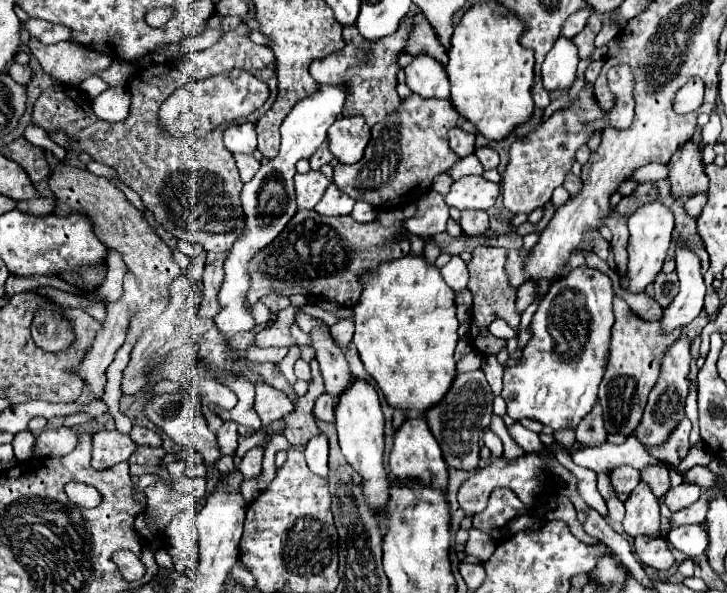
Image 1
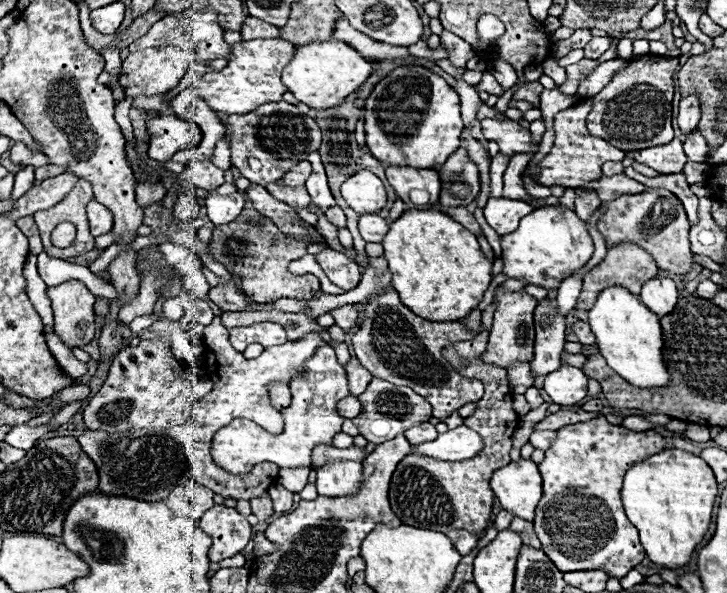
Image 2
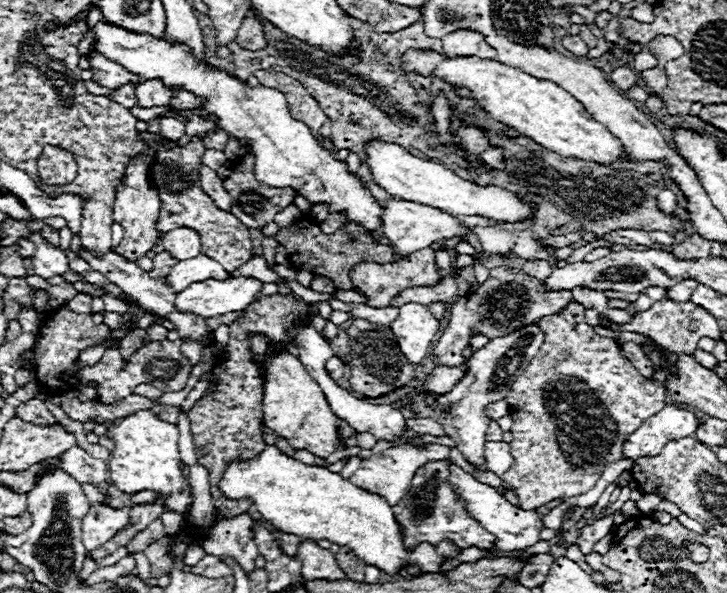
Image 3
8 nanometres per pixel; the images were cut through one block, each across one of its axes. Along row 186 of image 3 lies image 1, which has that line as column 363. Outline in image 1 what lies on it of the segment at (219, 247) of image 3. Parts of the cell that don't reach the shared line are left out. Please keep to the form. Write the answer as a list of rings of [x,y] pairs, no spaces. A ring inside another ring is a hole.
[[[418,94],[406,96],[398,110],[372,126],[372,140],[366,146],[364,158],[356,164],[334,166],[334,184],[354,200],[364,200],[374,208],[384,206],[388,200],[410,202],[432,186],[436,174],[446,172],[460,158],[448,146],[448,130],[458,124],[458,112],[450,100],[420,98]]]

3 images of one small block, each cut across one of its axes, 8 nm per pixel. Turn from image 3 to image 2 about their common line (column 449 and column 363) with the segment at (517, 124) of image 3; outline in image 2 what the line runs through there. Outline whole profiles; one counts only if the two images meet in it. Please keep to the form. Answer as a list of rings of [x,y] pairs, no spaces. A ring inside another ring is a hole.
[[[340,40],[308,42],[298,46],[288,66],[282,70],[282,82],[304,104],[314,110],[324,110],[344,104],[344,98],[356,92],[370,76],[372,66],[350,44]]]

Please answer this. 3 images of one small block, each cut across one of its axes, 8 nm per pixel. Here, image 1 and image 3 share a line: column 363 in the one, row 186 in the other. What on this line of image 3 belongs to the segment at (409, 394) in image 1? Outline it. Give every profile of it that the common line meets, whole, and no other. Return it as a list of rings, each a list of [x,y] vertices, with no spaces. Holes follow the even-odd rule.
[[[98,22],[92,28],[92,32],[98,38],[92,50],[122,64],[126,70],[140,74],[142,76],[140,82],[150,78],[162,78],[168,88],[182,86],[188,92],[206,96],[208,102],[202,108],[208,114],[214,114],[218,118],[218,126],[222,130],[240,138],[242,146],[254,152],[256,180],[270,184],[274,188],[292,186],[298,194],[306,196],[312,204],[326,202],[330,212],[346,210],[348,220],[356,220],[372,232],[380,228],[382,208],[376,204],[372,194],[362,186],[362,182],[354,174],[346,170],[344,162],[334,160],[334,156],[312,136],[306,124],[290,116],[288,104],[282,92],[276,92],[274,88],[266,88],[266,86],[248,88],[244,82],[240,82],[238,78],[222,70],[216,70],[216,68],[208,70],[208,62],[198,64],[186,46],[172,44],[166,38],[158,40],[152,36],[140,36],[106,22]]]

